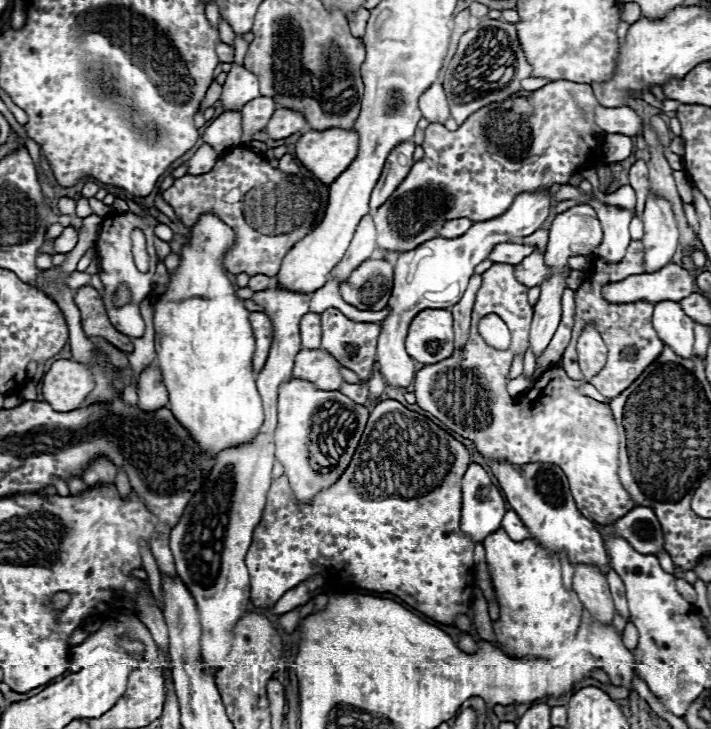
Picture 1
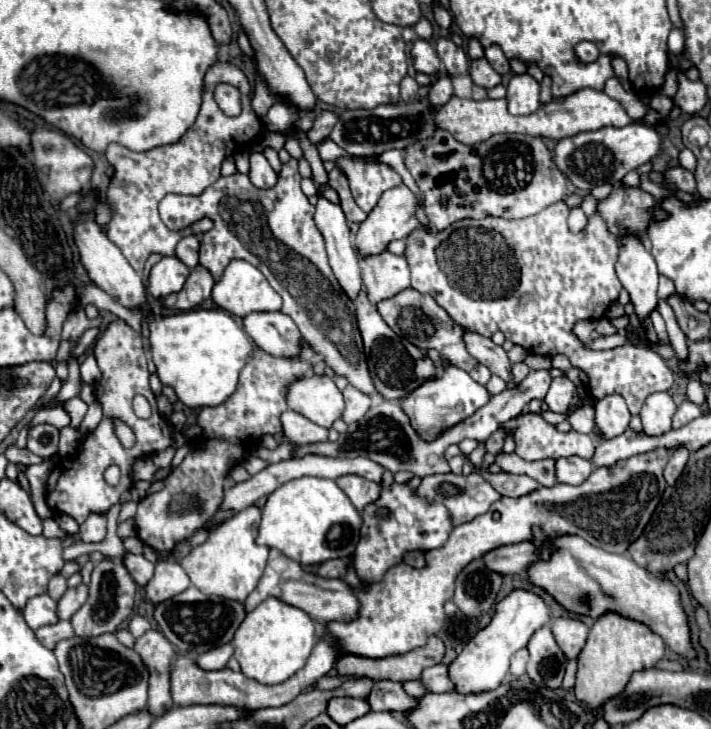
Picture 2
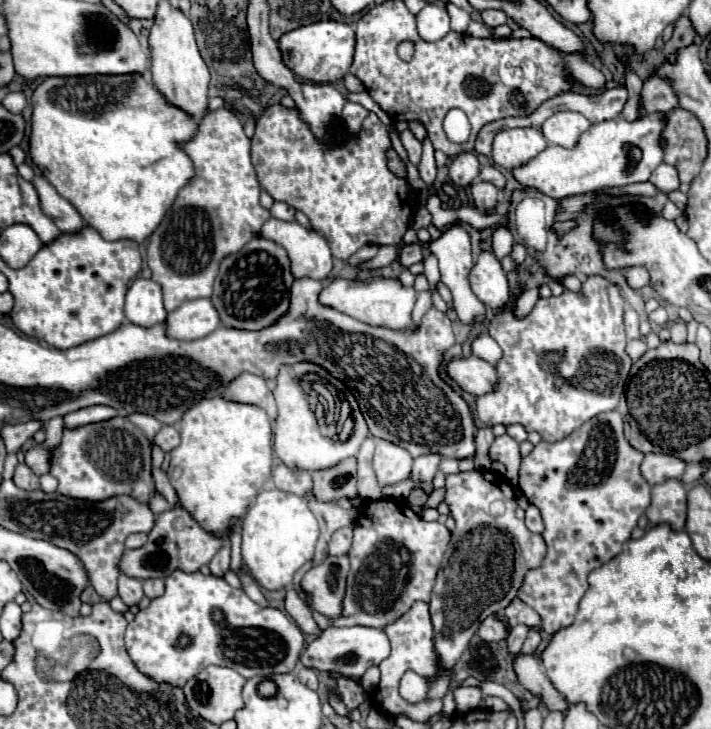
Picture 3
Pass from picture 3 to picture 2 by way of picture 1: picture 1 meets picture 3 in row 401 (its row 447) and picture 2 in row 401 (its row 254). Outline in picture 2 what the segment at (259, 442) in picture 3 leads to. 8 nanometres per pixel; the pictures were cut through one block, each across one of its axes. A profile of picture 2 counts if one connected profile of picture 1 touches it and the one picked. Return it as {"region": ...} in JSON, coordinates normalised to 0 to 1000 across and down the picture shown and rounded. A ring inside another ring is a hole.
{"region":[[[264,425],[239,433],[211,431],[211,483],[222,508],[222,519],[231,529],[245,532],[250,549],[264,560],[307,557],[321,549],[332,535],[335,513],[346,499],[346,491],[361,476],[346,461],[342,438],[315,425]]]}

